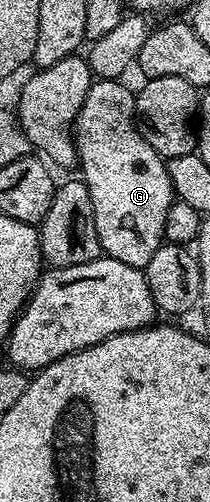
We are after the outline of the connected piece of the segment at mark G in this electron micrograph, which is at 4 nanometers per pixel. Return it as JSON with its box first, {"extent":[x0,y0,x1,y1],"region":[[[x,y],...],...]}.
{"extent":[73,79,173,270],"region":[[[96,79],[75,117],[73,135],[77,164],[83,167],[81,179],[93,202],[97,238],[104,253],[117,262],[143,270],[159,245],[164,243],[165,214],[171,209],[173,193],[164,157],[146,135],[143,137],[135,129],[132,113],[127,113],[115,101],[115,96],[122,92],[119,82]]]}

